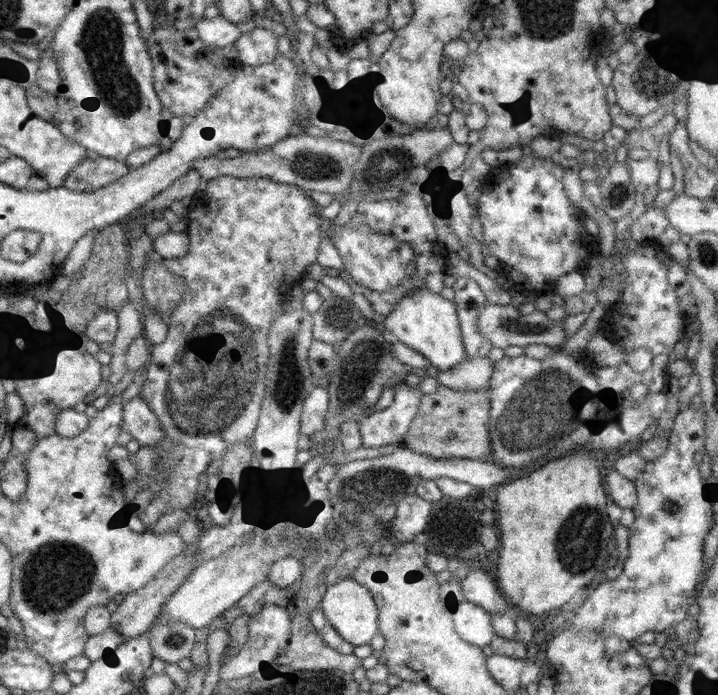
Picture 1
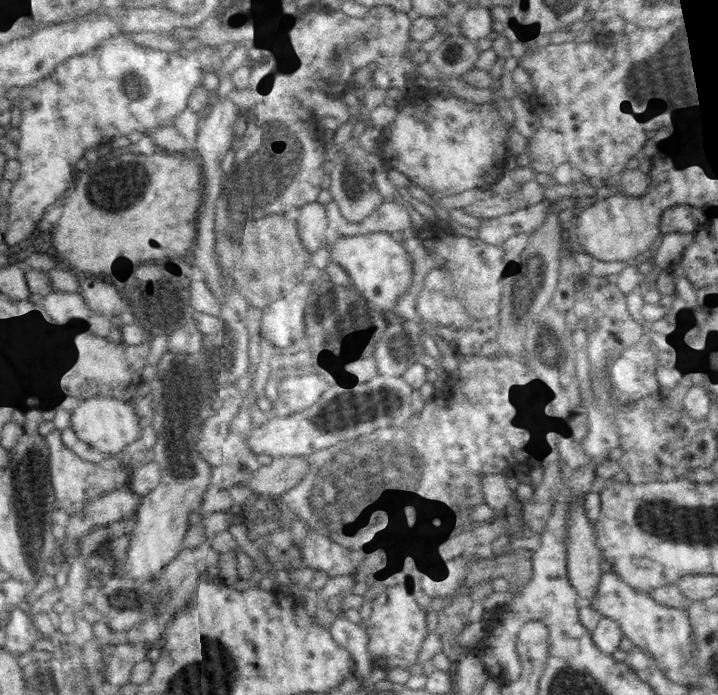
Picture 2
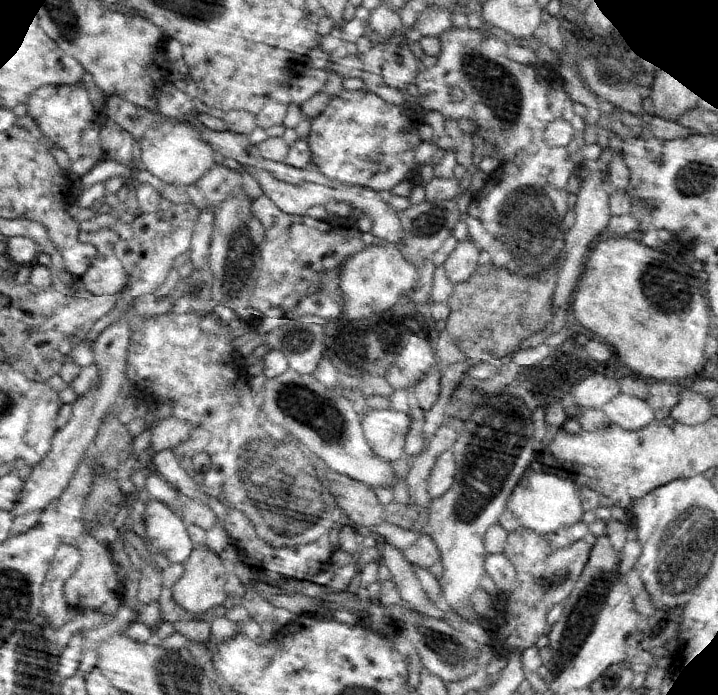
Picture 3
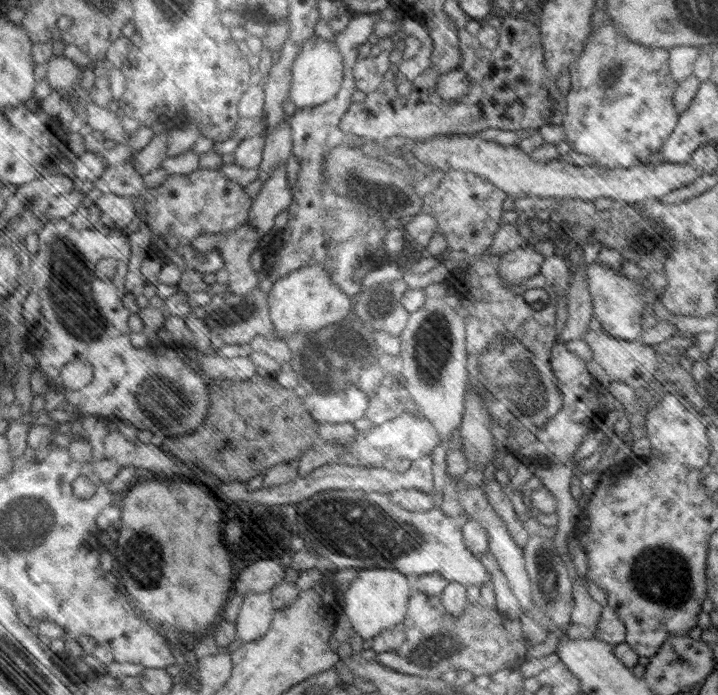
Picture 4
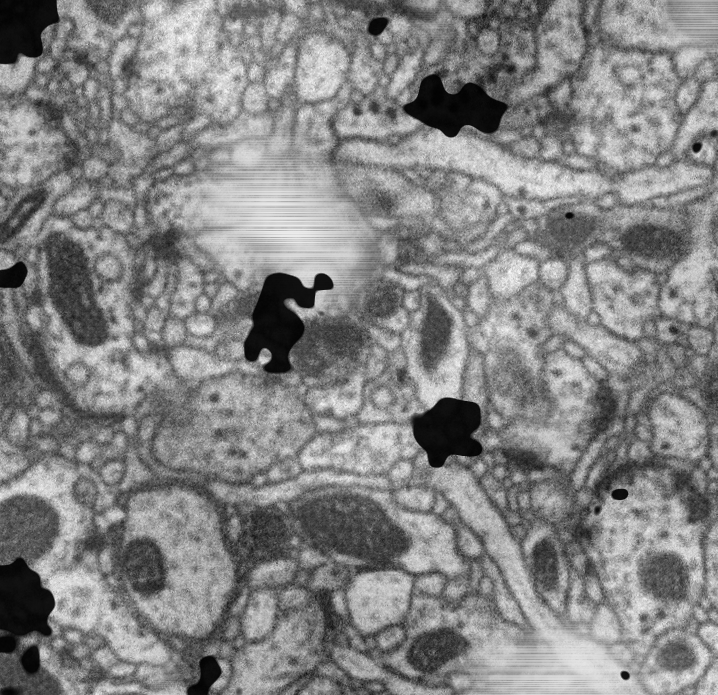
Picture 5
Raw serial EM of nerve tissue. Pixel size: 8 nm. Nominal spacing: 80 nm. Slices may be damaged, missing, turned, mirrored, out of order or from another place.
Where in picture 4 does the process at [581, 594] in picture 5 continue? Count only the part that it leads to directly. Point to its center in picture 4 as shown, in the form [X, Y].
[585, 612]

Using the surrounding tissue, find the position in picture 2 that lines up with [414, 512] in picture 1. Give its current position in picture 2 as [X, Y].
[185, 340]

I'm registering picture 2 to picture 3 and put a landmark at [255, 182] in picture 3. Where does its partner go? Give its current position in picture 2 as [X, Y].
[534, 227]

